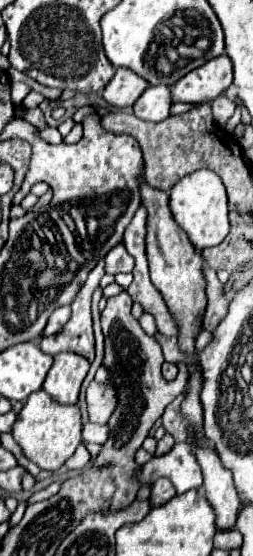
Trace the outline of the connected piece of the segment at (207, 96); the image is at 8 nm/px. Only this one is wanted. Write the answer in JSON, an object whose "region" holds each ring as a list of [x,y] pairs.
{"region":[[[220,55],[184,75],[176,85],[170,87],[170,93],[172,101],[204,103],[214,101],[230,85],[232,85],[232,61],[228,61],[226,55]]]}

